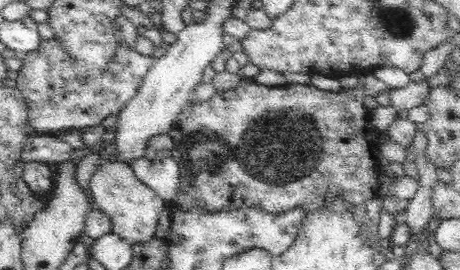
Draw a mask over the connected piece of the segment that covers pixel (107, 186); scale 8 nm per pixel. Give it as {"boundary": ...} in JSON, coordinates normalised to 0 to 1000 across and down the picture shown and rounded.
{"boundary":[[[265,589],[222,596],[193,667],[193,704],[207,756],[204,778],[237,804],[241,863],[263,874],[280,900],[313,896],[339,870],[339,837],[359,778],[361,748],[302,667],[280,600]]]}

